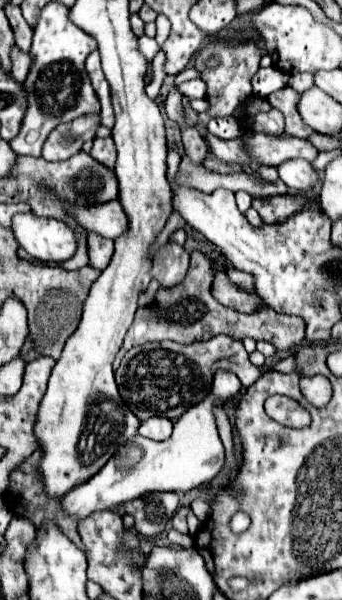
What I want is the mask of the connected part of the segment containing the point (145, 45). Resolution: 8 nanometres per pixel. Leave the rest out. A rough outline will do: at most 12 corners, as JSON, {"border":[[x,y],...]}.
{"border":[[143,35],[138,47],[148,62],[159,51],[154,38]]}

